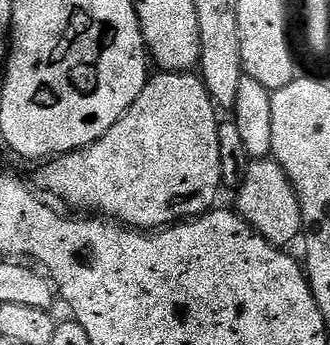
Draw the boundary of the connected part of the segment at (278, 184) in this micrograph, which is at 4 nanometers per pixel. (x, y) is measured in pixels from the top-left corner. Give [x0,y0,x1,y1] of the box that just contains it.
[235,159,304,249]

